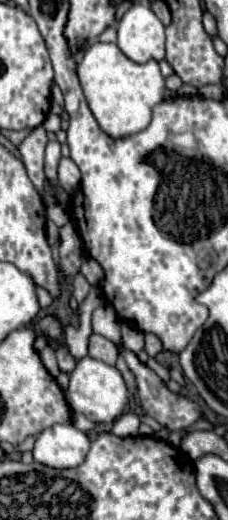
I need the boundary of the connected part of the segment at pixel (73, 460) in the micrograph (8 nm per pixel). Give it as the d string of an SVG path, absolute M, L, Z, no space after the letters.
M52 425L36 437L32 455L36 463L54 469L72 469L84 461L88 449L90 439L74 425Z

